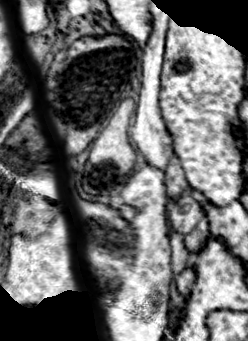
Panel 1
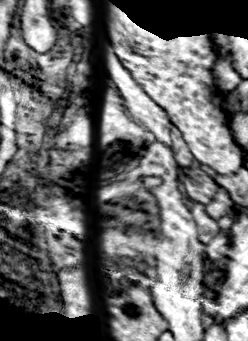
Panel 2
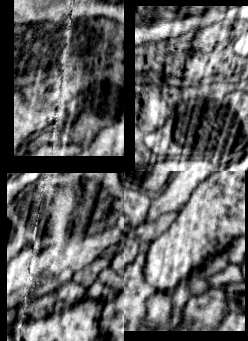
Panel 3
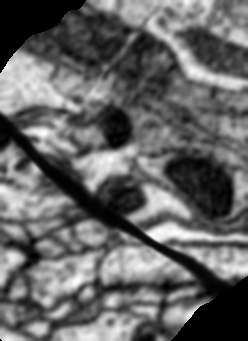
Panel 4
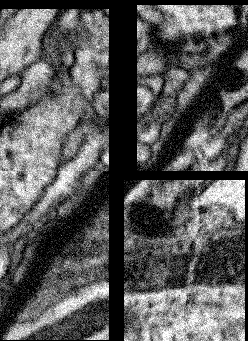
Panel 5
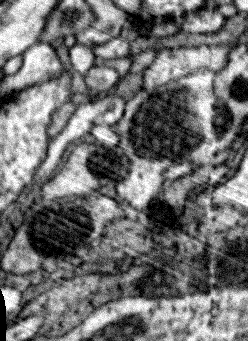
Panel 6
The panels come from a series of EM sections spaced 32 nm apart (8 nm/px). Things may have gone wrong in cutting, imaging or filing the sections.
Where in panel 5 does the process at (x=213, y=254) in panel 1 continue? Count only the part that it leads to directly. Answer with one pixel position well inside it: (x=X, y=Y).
(x=184, y=16)

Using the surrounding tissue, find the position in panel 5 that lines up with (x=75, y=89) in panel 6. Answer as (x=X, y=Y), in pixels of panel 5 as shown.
(x=81, y=113)

